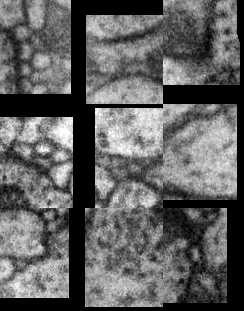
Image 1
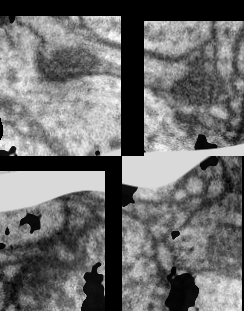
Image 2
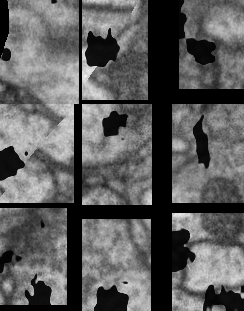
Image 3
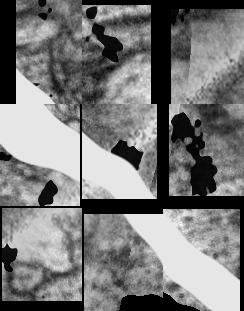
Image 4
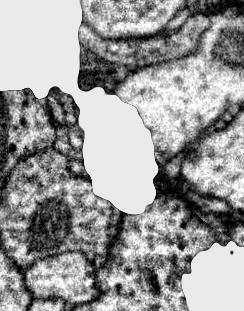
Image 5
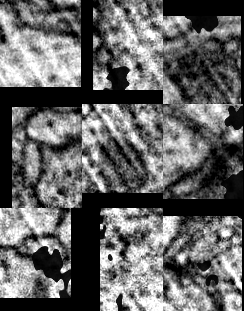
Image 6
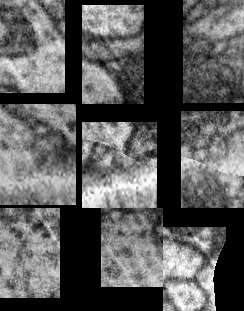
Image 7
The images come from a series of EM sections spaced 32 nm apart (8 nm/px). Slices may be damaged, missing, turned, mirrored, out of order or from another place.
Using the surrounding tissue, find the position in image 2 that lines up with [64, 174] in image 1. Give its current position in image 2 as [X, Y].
[177, 215]

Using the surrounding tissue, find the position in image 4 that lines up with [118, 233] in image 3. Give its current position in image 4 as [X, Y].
[110, 219]

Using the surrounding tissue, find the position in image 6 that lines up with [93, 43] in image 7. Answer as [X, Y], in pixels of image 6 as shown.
[64, 15]

